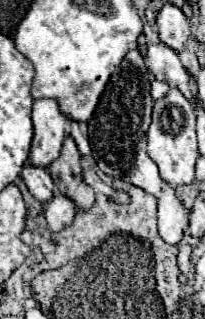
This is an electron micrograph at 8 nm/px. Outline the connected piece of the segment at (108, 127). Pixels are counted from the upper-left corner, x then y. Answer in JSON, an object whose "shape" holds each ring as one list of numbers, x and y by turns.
{"shape":[[139,50,127,52,123,62,111,74,111,78,105,86,105,92,101,96,101,104,97,106,97,110,89,122,89,142,91,142,93,158,95,158,97,166,107,176,125,180,133,186,139,186,157,198,159,234,167,244,179,244,185,234,185,228,187,228,189,210,185,210,185,206,181,204,175,190,167,182,161,180,157,164,145,152,145,148,147,148,145,134,151,124,151,110,153,110,153,98,151,98,149,90,151,90,151,74,143,62,141,52]]}

